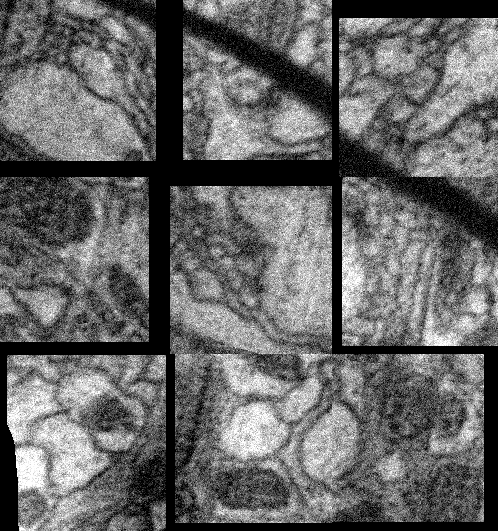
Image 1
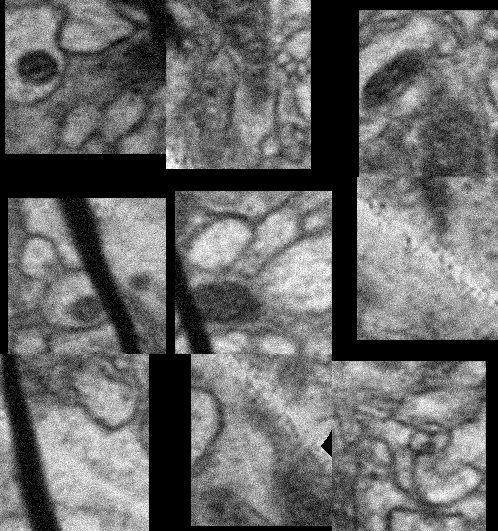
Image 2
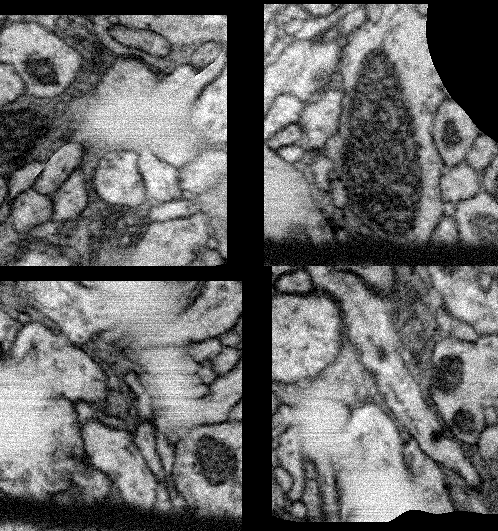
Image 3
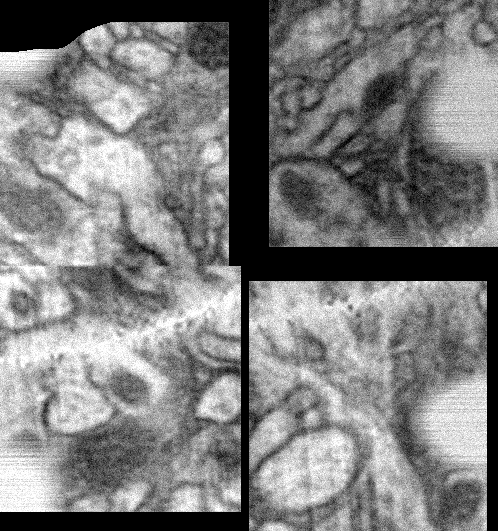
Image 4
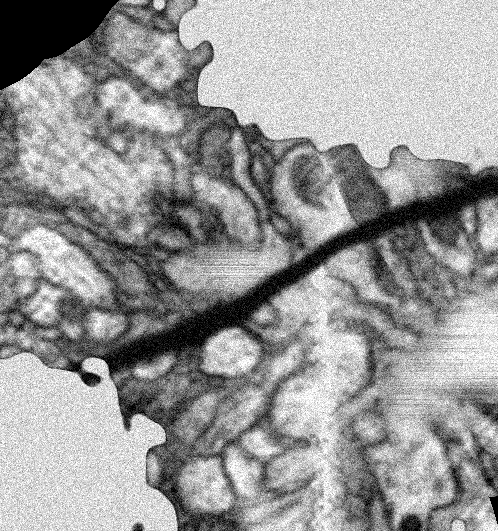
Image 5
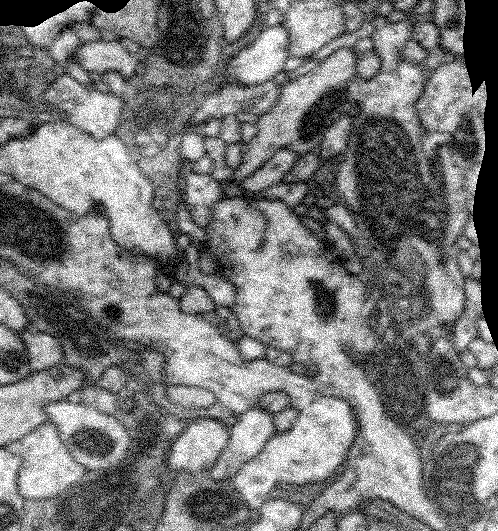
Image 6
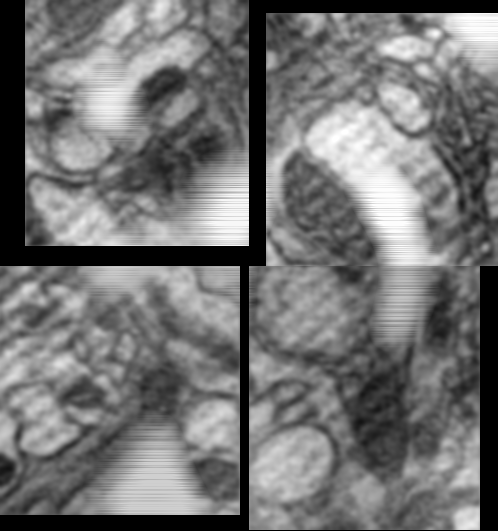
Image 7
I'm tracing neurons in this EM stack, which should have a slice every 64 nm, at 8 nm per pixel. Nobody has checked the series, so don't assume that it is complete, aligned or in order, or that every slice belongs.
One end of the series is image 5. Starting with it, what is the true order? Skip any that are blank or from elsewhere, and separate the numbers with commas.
5, 3, 4, 6, 2, 7, 1

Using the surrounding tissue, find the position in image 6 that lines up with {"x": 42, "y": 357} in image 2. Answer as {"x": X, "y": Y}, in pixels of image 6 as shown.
{"x": 20, "y": 78}

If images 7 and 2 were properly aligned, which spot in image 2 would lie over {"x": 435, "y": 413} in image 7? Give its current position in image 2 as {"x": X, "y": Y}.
{"x": 300, "y": 361}

